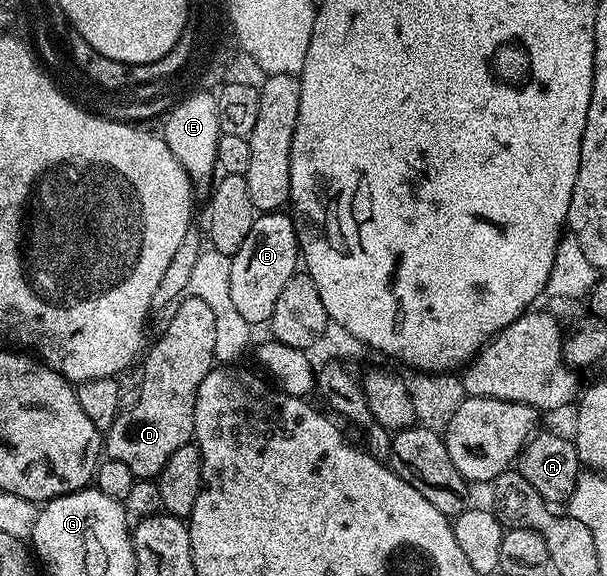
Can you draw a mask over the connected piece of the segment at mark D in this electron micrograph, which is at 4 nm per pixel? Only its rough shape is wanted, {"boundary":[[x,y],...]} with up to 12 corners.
{"boundary":[[185,296],[103,438],[134,479],[190,445],[215,312]]}

